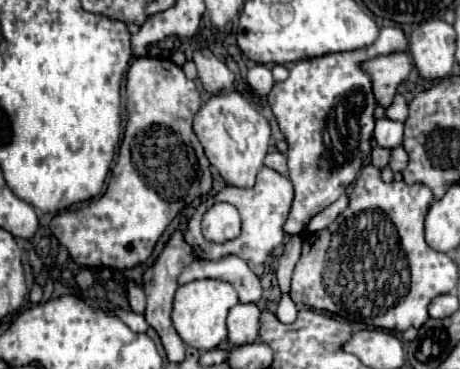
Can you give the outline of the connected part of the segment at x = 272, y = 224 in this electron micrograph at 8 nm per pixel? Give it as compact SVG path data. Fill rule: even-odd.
M262 167L260 173L258 173L258 177L256 177L256 185L254 187L240 189L240 187L232 187L230 185L230 187L224 187L210 201L202 203L196 209L196 213L192 215L192 219L188 221L188 231L186 231L184 239L190 243L190 247L194 249L194 253L196 253L198 259L220 261L220 259L224 259L228 255L236 255L236 257L244 259L246 263L250 263L250 269L260 277L264 273L266 257L284 239L282 225L284 225L284 221L286 221L286 217L290 213L292 199L294 199L294 189L292 189L292 183L288 181L288 177L276 173L274 169ZM220 201L234 203L234 207L240 211L240 217L242 217L242 233L240 233L240 237L236 241L228 241L228 243L216 245L216 243L210 243L210 241L204 241L202 239L202 235L200 235L200 221L202 221L202 215L208 211L208 207L212 207L214 203L220 203Z

